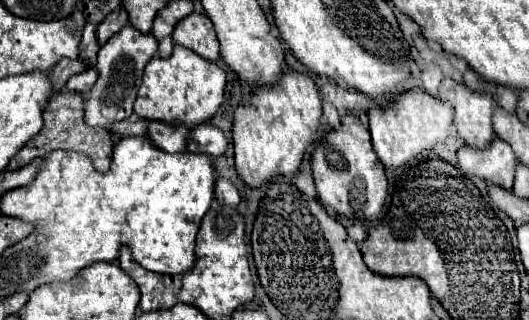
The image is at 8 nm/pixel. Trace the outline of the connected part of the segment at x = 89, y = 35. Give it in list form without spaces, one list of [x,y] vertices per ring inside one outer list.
[[[87,22],[85,30],[83,30],[83,38],[81,38],[81,56],[91,60],[89,68],[95,66],[95,56],[97,56],[97,50],[99,50],[99,42],[97,42],[95,30],[97,30],[97,24],[95,22]]]

